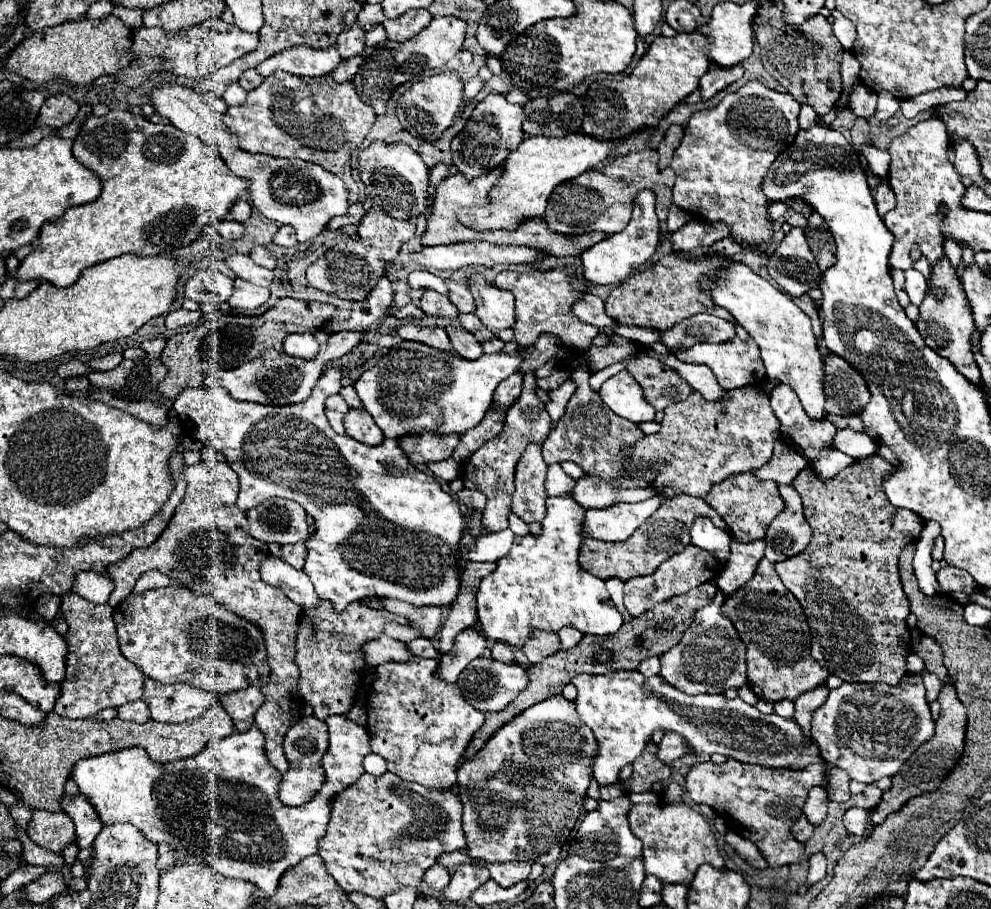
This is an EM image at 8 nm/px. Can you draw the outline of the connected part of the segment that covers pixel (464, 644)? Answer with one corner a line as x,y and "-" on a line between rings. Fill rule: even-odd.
475,628
463,630
461,634
457,634
453,650
441,656
441,666
437,668
437,676
445,678
445,682
449,684
455,684
461,670
465,670
465,666
471,660
481,656
485,648
487,648
487,640
481,632
477,632

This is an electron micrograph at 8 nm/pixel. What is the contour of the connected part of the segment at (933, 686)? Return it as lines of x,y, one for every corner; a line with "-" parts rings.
925,672
925,674
923,674
923,684
925,684
925,690
927,690
927,702
929,702
929,704
935,702
943,684
941,684
939,678
937,678
935,674
931,674
931,672

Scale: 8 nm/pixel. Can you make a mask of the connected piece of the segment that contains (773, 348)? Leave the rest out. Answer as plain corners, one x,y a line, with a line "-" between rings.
731,262
725,268
717,272
715,278
701,278
699,282
701,290
711,296
711,300
729,310
731,316
739,326
743,326
749,336
759,344
761,348
761,360
765,364
767,376
777,378
779,382
791,386
805,412
819,420
825,416
825,394
823,394
823,358
817,350
817,340
811,330
809,316
797,308
785,292
777,290
773,284
769,284
765,278
755,274
747,264
743,262

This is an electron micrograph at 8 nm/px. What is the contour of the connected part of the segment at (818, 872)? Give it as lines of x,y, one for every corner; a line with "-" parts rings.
817,852
809,858
809,876
807,876
807,884
815,884
819,880
825,878
825,870
827,870
827,858
823,852

